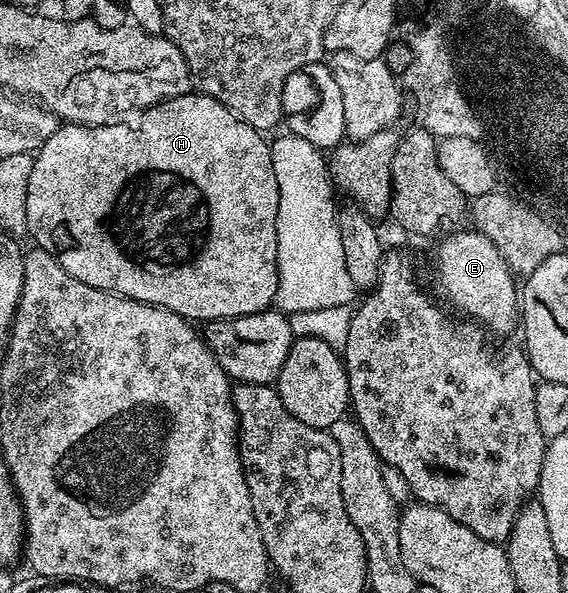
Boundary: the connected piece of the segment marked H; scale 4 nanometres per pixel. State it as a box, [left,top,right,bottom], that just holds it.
[25,94,279,322]

